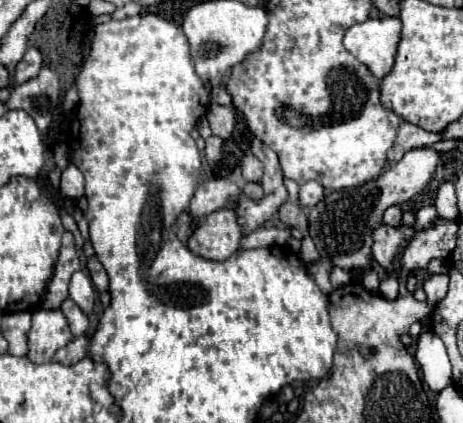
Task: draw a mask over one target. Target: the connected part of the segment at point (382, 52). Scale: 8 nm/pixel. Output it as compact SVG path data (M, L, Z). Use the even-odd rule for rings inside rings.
M374 17L352 25L344 33L344 47L364 63L374 77L382 79L390 73L400 41L402 23L398 17Z

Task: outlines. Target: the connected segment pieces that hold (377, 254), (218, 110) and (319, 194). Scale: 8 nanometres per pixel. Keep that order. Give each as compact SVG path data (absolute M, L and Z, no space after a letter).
M382 225L380 229L374 231L374 247L372 247L372 253L374 253L374 259L376 263L388 273L392 275L394 273L394 261L396 261L396 255L398 255L398 247L404 239L412 239L416 233L416 229L413 227L388 227L388 225Z
M210 105L206 119L210 121L212 131L224 131L224 133L232 133L234 131L234 113L228 107L222 105Z
M308 181L306 185L300 187L300 195L298 195L298 205L308 209L308 207L314 207L318 201L322 201L324 197L324 189L322 185L318 185L316 181Z

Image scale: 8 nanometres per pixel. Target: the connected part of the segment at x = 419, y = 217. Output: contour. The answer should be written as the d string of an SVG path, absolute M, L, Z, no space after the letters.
M428 205L428 207L422 207L418 213L416 213L416 229L422 231L422 229L430 229L436 225L436 219L438 219L438 211L434 205Z

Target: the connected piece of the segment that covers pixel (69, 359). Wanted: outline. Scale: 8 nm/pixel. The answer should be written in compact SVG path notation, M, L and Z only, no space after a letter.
M84 335L76 337L68 345L58 349L58 353L54 353L52 361L62 363L62 365L74 365L74 363L78 363L80 359L86 357L86 345L88 345L88 339Z

